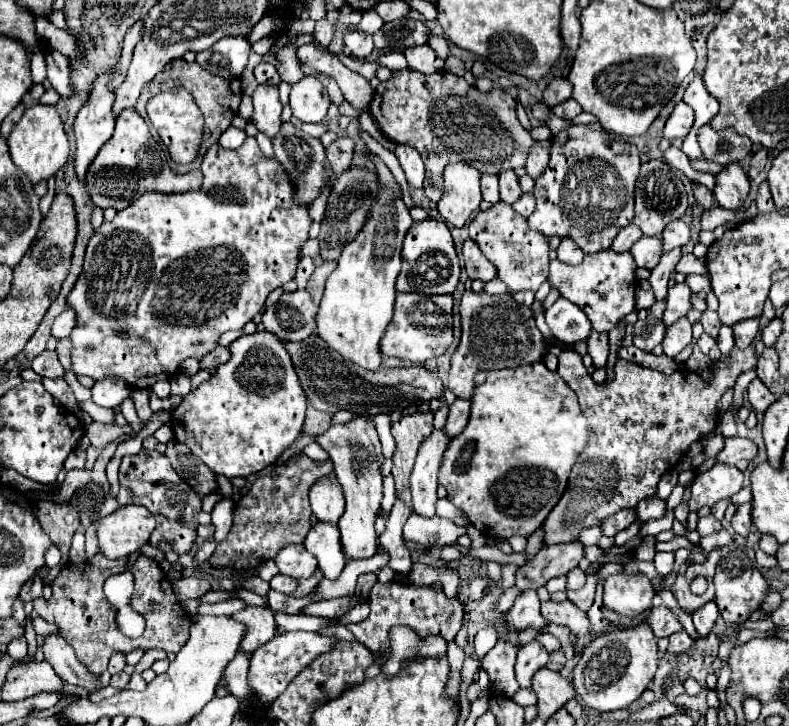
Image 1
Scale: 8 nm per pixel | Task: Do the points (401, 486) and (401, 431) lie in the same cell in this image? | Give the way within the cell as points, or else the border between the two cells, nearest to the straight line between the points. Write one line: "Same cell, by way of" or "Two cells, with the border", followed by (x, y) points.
Same cell, by way of (405, 459)

